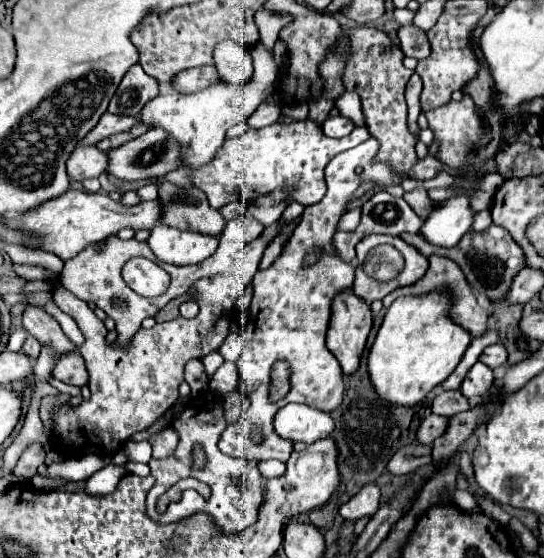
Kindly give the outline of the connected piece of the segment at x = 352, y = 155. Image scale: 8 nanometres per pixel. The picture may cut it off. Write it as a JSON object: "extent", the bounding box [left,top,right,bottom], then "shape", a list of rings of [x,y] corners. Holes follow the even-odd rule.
{"extent":[237,138,407,462],"shape":[[[369,138],[367,142],[363,142],[359,146],[337,154],[327,164],[327,168],[325,168],[325,180],[327,180],[327,194],[325,194],[325,198],[319,204],[313,204],[313,206],[305,208],[305,212],[301,216],[301,222],[295,228],[295,232],[293,232],[289,244],[285,246],[283,254],[275,260],[273,266],[269,266],[267,270],[259,270],[255,274],[255,278],[253,278],[253,302],[251,302],[249,316],[247,316],[249,318],[247,326],[251,328],[251,336],[249,336],[247,346],[245,346],[245,356],[247,358],[239,358],[237,368],[243,368],[243,370],[267,370],[267,360],[285,360],[289,364],[289,372],[291,372],[291,378],[289,378],[291,390],[287,392],[285,398],[281,398],[277,402],[269,402],[269,392],[265,390],[267,432],[263,434],[261,442],[251,442],[249,452],[247,452],[249,460],[253,460],[253,458],[257,458],[257,460],[277,458],[281,462],[289,460],[291,450],[293,450],[293,442],[277,438],[275,432],[273,432],[273,426],[271,426],[275,412],[279,408],[283,408],[285,404],[289,404],[289,402],[303,402],[303,404],[307,404],[311,408],[317,408],[321,412],[333,412],[343,400],[343,372],[341,372],[341,366],[335,360],[335,356],[325,346],[325,334],[327,334],[327,322],[329,322],[329,314],[331,314],[331,300],[339,292],[353,288],[355,268],[353,268],[351,262],[343,262],[343,258],[339,258],[335,254],[333,236],[337,232],[337,224],[339,224],[341,216],[347,212],[347,206],[353,202],[355,192],[357,192],[357,188],[361,184],[373,182],[375,184],[373,192],[381,192],[387,186],[399,186],[407,178],[405,174],[397,174],[397,170],[391,170],[391,166],[387,166],[385,162],[375,162],[377,150],[379,150],[379,142],[375,142],[375,138]],[[357,166],[363,168],[361,174],[355,172]],[[311,248],[317,248],[317,262],[315,264],[307,262],[307,254],[309,254]]]}

